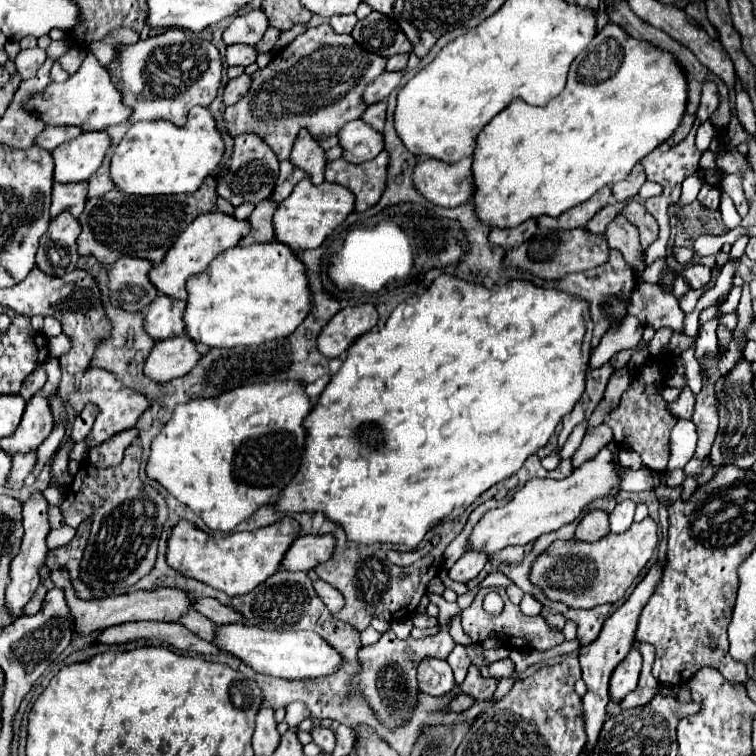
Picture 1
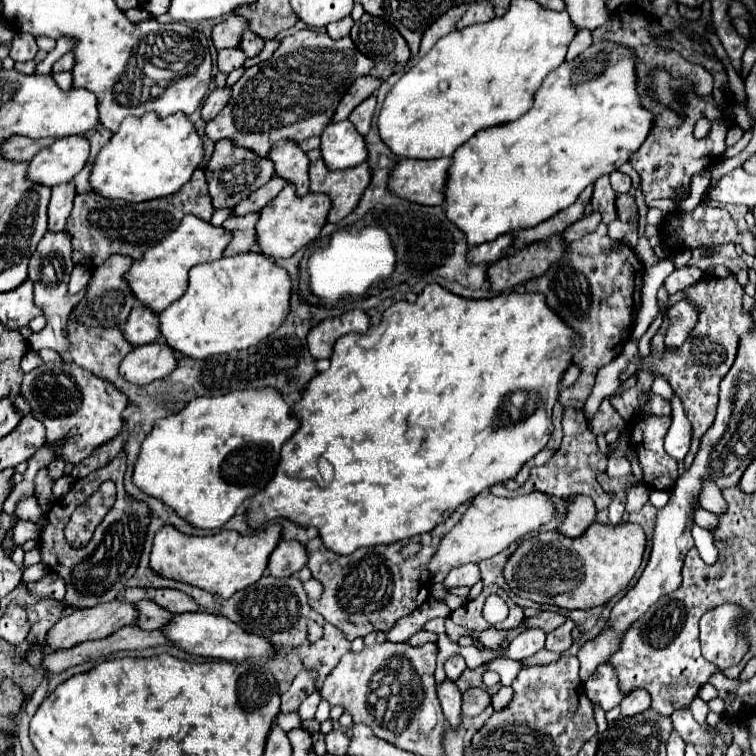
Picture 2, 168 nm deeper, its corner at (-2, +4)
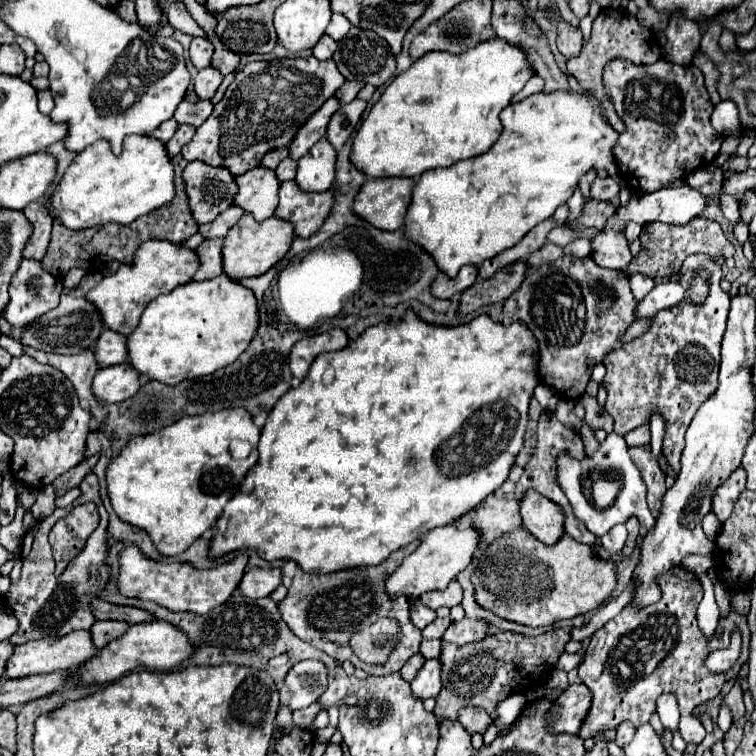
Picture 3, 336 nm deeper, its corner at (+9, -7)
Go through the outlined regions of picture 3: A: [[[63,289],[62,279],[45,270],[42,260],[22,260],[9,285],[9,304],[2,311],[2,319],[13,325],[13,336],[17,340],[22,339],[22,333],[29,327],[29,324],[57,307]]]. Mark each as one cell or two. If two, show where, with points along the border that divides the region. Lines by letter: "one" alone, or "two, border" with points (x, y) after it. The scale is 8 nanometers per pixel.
A: one

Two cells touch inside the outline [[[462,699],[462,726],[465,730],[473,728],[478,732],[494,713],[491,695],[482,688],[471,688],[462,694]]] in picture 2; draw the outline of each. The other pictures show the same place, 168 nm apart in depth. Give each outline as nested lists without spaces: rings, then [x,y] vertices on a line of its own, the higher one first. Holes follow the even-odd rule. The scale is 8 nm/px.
[[[471,688],[462,694],[461,716],[464,719],[480,715],[491,704],[491,695],[482,688]]]
[[[491,703],[482,713],[480,713],[480,715],[467,719],[462,717],[462,726],[465,727],[465,730],[473,728],[478,732],[478,730],[482,729],[488,722],[487,720],[491,717],[492,713],[494,713],[493,709]]]

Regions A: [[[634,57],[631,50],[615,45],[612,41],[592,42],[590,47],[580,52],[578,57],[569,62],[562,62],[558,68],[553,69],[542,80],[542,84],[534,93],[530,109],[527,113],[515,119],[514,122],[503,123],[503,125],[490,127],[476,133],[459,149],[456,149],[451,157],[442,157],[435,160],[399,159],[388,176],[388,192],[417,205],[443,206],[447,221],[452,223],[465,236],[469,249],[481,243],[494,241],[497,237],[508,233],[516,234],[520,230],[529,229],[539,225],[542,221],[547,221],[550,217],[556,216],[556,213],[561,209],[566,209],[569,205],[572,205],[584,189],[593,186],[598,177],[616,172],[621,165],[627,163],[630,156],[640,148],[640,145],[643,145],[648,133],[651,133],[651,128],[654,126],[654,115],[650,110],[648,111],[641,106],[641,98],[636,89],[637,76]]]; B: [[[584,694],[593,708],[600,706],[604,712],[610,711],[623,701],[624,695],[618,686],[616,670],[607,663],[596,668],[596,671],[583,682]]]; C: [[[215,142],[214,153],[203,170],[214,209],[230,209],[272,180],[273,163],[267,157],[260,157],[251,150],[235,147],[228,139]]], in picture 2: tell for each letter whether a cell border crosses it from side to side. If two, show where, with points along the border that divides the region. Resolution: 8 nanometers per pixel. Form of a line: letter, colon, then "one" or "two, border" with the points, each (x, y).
A: two, border (451, 157), (446, 183), (442, 189), (443, 205)
B: one
C: one

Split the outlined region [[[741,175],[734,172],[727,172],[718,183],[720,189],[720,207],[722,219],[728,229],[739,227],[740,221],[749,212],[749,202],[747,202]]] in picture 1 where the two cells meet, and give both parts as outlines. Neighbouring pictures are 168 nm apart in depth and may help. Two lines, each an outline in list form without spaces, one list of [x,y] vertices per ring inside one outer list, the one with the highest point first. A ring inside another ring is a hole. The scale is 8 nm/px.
[[[727,172],[725,177],[720,179],[720,183],[718,183],[718,189],[723,194],[728,195],[729,199],[732,199],[741,218],[746,217],[749,212],[749,202],[747,202],[744,193],[742,181],[741,175]]]
[[[721,193],[720,194],[720,207],[722,213],[722,219],[724,220],[725,226],[728,227],[728,229],[736,229],[736,227],[739,227],[740,221],[742,221],[742,218],[740,214],[737,212],[737,209],[735,208],[734,202],[732,202],[732,199],[729,199],[728,195]]]

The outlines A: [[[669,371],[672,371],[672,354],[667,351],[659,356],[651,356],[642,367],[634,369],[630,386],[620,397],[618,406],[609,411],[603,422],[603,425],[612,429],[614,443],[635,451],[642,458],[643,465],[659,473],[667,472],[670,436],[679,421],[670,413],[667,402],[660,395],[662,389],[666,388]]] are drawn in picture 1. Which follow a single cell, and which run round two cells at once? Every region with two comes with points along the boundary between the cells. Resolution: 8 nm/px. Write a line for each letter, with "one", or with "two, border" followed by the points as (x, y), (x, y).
A: one

